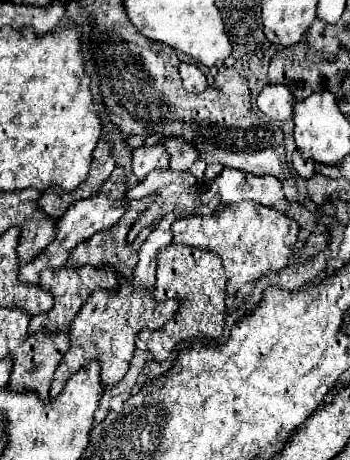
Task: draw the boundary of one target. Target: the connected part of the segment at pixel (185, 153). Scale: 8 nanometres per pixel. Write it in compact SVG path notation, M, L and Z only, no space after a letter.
M166 139L164 145L170 153L170 167L174 171L186 171L200 159L200 155L196 155L196 147L192 147L192 143L184 143L184 139Z

